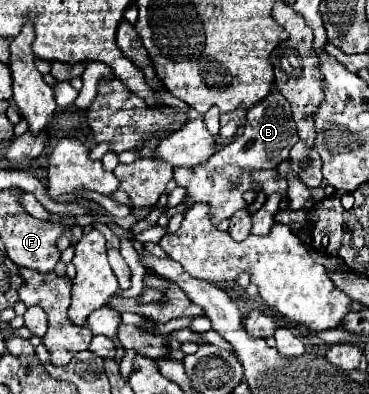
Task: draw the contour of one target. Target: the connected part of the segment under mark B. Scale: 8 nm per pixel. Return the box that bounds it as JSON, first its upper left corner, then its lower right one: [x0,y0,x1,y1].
[174,89,298,225]

